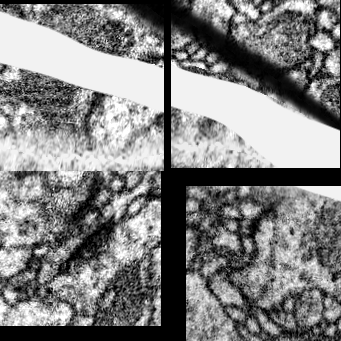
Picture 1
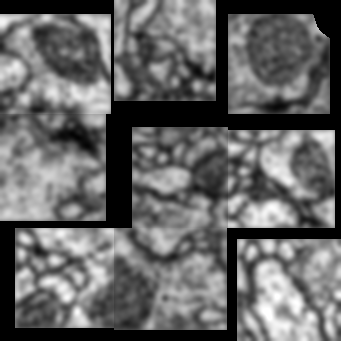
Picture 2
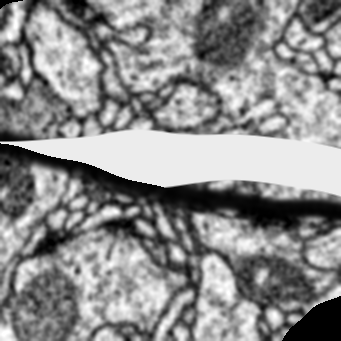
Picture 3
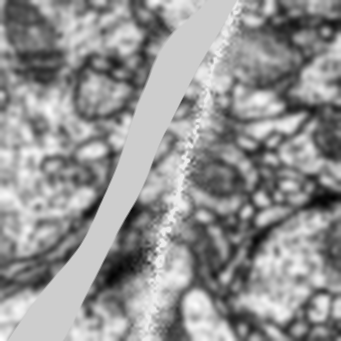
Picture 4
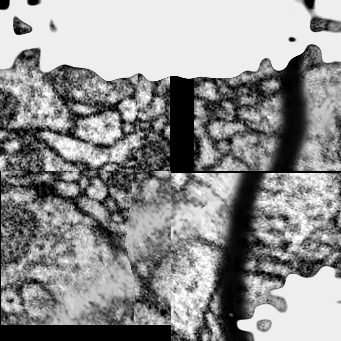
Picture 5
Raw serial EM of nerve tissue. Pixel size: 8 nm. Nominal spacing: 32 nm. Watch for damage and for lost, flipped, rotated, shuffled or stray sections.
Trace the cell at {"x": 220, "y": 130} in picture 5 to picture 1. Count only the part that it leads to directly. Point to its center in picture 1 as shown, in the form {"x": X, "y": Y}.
{"x": 189, "y": 123}

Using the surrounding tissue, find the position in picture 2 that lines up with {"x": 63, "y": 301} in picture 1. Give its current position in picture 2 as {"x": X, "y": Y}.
{"x": 21, "y": 82}

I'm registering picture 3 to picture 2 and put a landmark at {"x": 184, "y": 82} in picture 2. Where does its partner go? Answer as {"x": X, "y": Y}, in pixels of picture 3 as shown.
{"x": 140, "y": 216}

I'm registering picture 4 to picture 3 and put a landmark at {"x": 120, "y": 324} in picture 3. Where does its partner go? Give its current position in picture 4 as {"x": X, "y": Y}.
{"x": 303, "y": 304}

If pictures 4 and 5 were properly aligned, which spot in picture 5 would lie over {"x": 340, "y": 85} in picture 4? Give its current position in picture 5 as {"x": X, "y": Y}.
{"x": 14, "y": 107}

